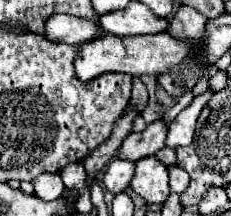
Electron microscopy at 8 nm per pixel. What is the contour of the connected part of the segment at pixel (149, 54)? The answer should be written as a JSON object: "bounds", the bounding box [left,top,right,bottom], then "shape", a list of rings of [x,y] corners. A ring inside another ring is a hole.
{"bounds":[74,33,190,81],"shape":[[[104,33],[92,41],[80,45],[74,61],[74,71],[80,81],[92,81],[102,73],[126,73],[132,77],[140,75],[160,75],[170,67],[180,65],[188,57],[190,49],[184,41],[176,41],[168,33],[156,33],[150,37],[116,37],[112,33]]]}

